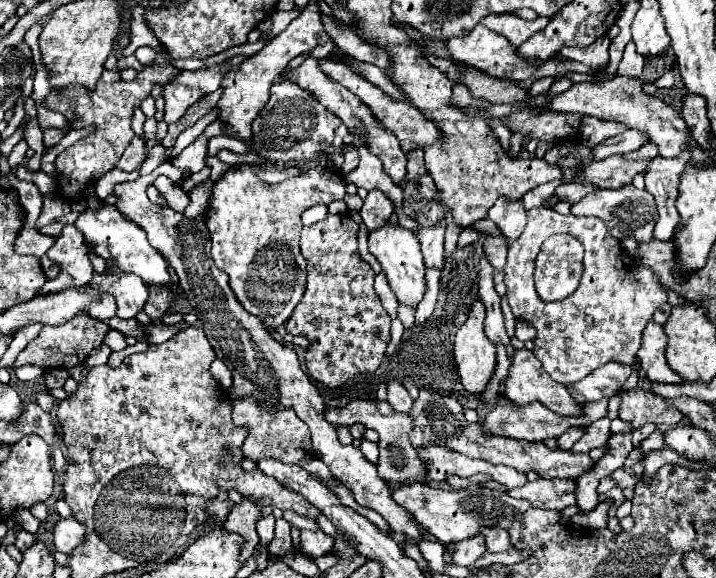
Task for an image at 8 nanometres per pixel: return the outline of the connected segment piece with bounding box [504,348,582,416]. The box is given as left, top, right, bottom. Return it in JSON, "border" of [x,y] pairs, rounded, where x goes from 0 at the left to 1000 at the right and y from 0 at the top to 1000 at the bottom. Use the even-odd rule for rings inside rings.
{"border":[[[729,602],[729,606],[718,606],[718,619],[715,619],[715,630],[712,630],[712,640],[709,640],[709,651],[707,651],[707,661],[704,661],[704,682],[732,702],[737,699],[740,692],[751,692],[757,696],[763,706],[768,706],[771,713],[782,716],[782,720],[796,720],[796,716],[810,716],[810,702],[802,696],[802,689],[796,685],[793,671],[788,664],[779,664],[777,657],[765,654],[763,640],[754,633],[754,623],[746,616],[746,609]]]}

